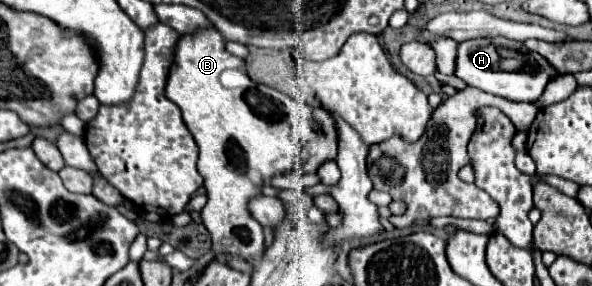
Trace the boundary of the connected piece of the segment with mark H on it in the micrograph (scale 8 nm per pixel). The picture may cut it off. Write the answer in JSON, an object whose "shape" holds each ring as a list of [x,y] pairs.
{"shape":[[[506,37],[470,39],[458,45],[456,77],[464,79],[470,87],[482,89],[486,93],[510,101],[530,101],[530,103],[538,101],[538,97],[542,97],[542,93],[546,91],[546,81],[550,81],[550,77],[556,75],[558,71],[554,71],[552,65],[540,53],[534,53],[526,49],[522,43],[514,43]]]}

